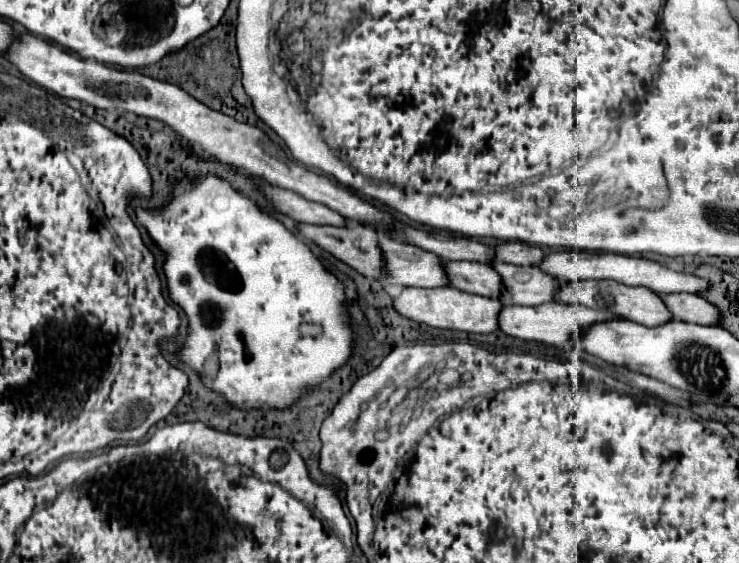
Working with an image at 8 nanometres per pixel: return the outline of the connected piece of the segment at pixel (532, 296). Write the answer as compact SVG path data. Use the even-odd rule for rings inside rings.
M497 263L495 271L501 275L505 283L505 293L497 297L497 301L507 305L541 305L553 299L553 291L559 287L559 279L543 273L535 265L511 265Z

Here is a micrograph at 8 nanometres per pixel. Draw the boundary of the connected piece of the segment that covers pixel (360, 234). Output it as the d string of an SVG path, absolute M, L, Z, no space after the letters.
M299 223L297 231L313 241L315 245L319 245L321 249L329 251L333 257L337 257L339 261L347 263L349 267L353 267L355 271L359 271L365 277L373 277L377 279L383 271L383 259L381 259L381 249L379 249L379 235L369 229L369 227L333 227L333 225L307 225L307 223Z

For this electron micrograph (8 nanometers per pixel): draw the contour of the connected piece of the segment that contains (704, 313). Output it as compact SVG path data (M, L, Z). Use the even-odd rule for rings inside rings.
M661 293L661 299L665 307L669 307L675 319L681 319L687 323L703 323L703 325L717 325L719 323L717 319L721 319L717 307L699 295Z

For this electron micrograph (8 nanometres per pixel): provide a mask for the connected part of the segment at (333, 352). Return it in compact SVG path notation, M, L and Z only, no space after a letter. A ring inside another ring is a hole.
M185 177L183 181L175 184L173 201L167 207L156 210L137 209L137 217L139 217L139 223L149 231L151 239L165 251L165 255L167 255L165 275L167 275L170 298L175 303L179 303L189 317L191 329L189 329L187 345L181 351L181 359L185 363L189 363L203 377L203 383L209 389L219 391L229 403L233 403L241 409L255 409L255 407L261 407L263 403L267 403L269 407L277 407L277 409L289 407L289 405L293 405L293 401L297 401L301 395L305 395L307 387L319 385L321 381L325 381L331 375L331 371L335 371L339 365L343 365L349 359L353 335L351 335L351 329L347 327L347 313L345 313L345 305L343 305L345 303L343 285L317 261L317 257L309 251L309 247L297 235L287 231L277 219L259 211L259 207L253 201L239 195L235 189L229 187L229 183L225 183L217 177L199 180Z

